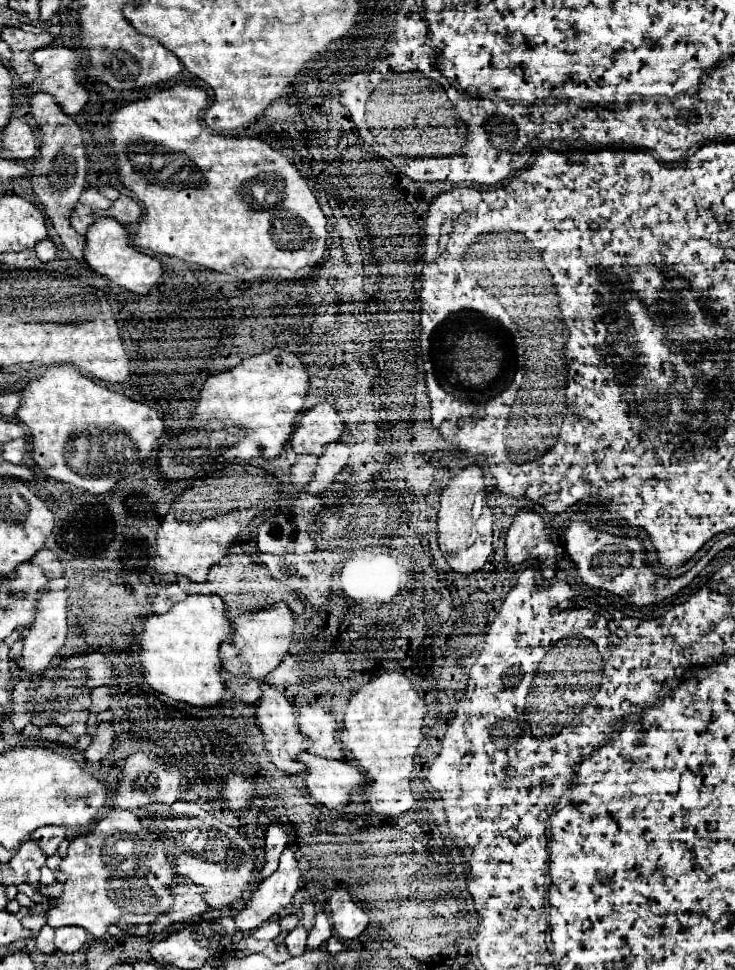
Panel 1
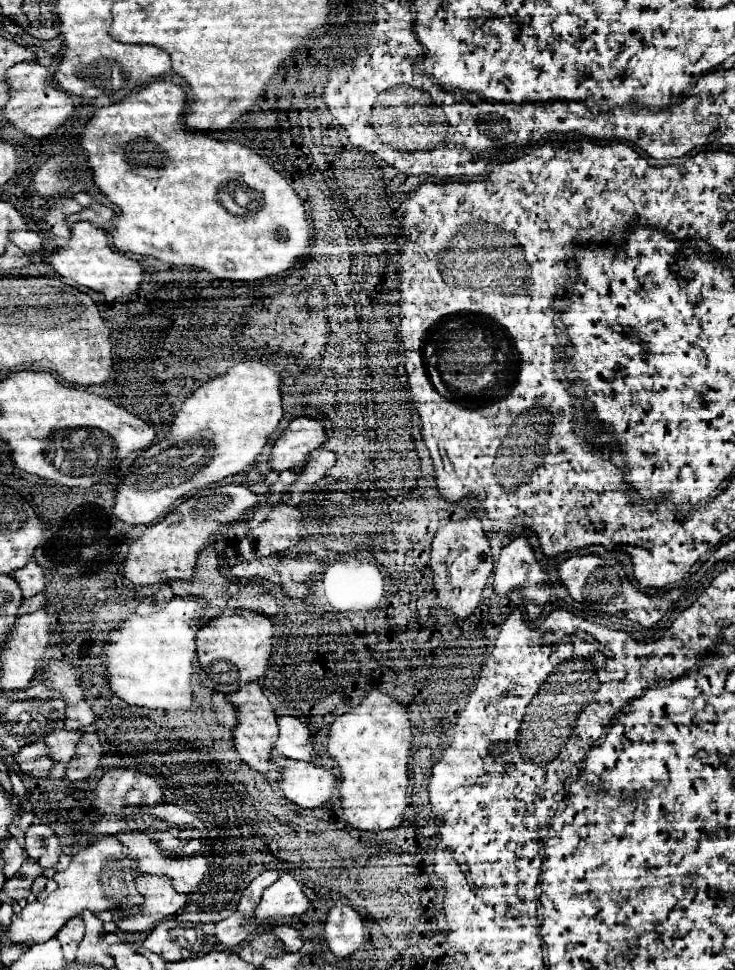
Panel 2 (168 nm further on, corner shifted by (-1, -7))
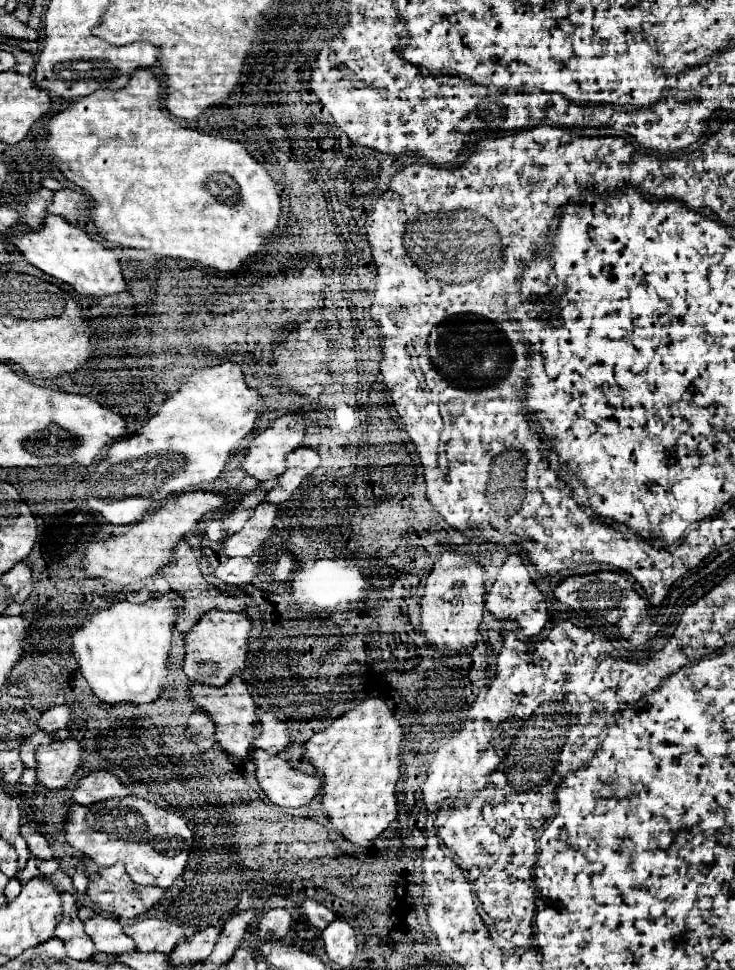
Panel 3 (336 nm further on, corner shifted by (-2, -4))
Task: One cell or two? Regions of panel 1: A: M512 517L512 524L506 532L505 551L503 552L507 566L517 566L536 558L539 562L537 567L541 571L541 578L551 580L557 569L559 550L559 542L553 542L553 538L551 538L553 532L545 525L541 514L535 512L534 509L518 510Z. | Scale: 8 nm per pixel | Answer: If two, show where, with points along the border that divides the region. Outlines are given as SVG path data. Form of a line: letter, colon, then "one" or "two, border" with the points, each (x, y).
A: one

